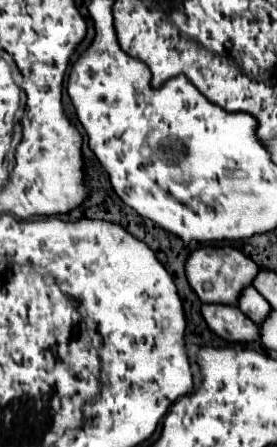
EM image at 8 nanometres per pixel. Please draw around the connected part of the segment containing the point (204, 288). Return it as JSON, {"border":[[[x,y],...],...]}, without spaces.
{"border":[[[203,246],[193,250],[185,262],[185,276],[189,286],[205,304],[237,304],[239,292],[253,282],[259,266],[233,246]]]}

